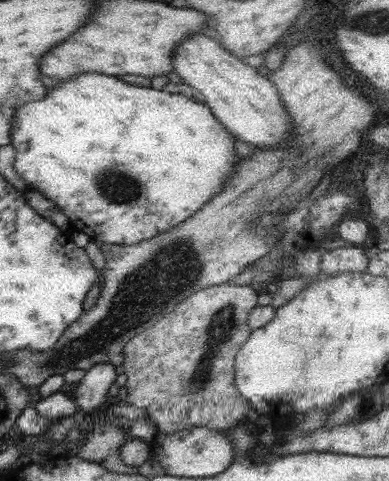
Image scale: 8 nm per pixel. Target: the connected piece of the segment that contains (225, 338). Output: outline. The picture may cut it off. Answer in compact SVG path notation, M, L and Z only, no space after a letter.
M225 283L206 287L189 294L152 327L131 337L122 348L121 364L126 375L127 390L124 403L144 409L148 419L155 423L157 431L166 435L196 426L228 429L244 419L250 411L251 403L234 387L233 367L237 351L251 332L247 326L248 314L256 306L256 297L257 293L247 286Z

